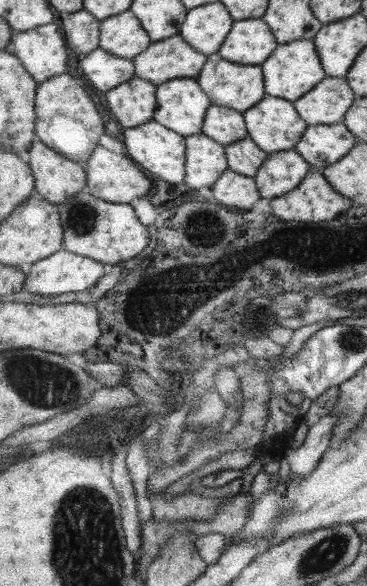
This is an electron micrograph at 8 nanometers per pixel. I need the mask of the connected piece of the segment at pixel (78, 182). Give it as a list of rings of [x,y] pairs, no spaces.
[[[37,138],[28,158],[37,177],[37,189],[49,203],[67,203],[79,192],[87,191],[90,177],[83,165],[59,153]]]

